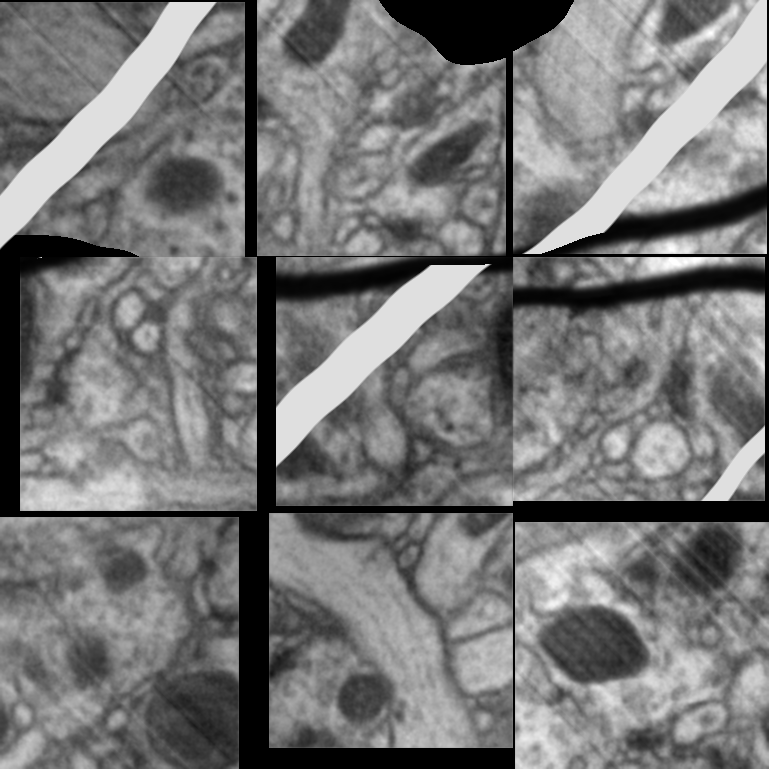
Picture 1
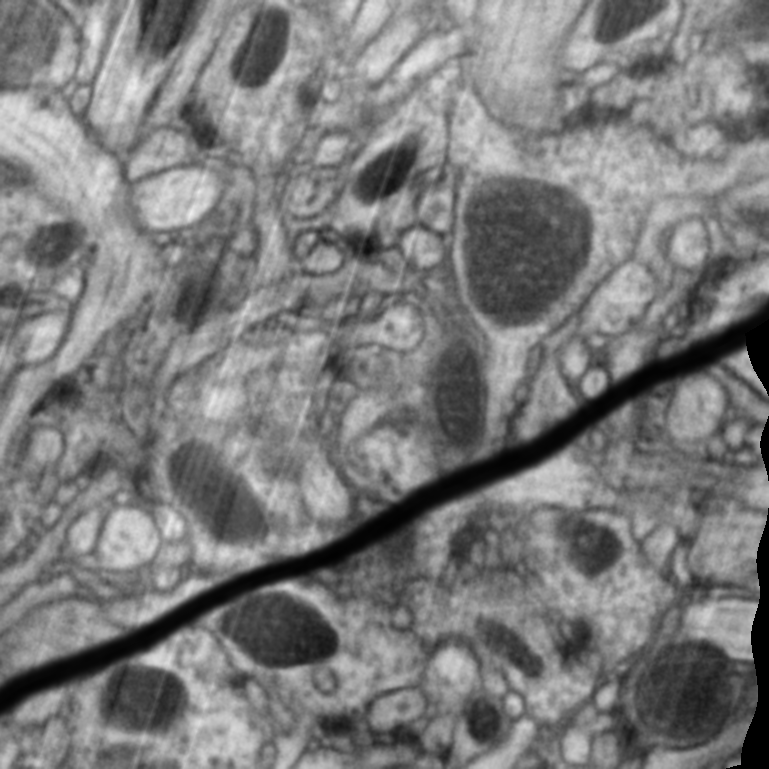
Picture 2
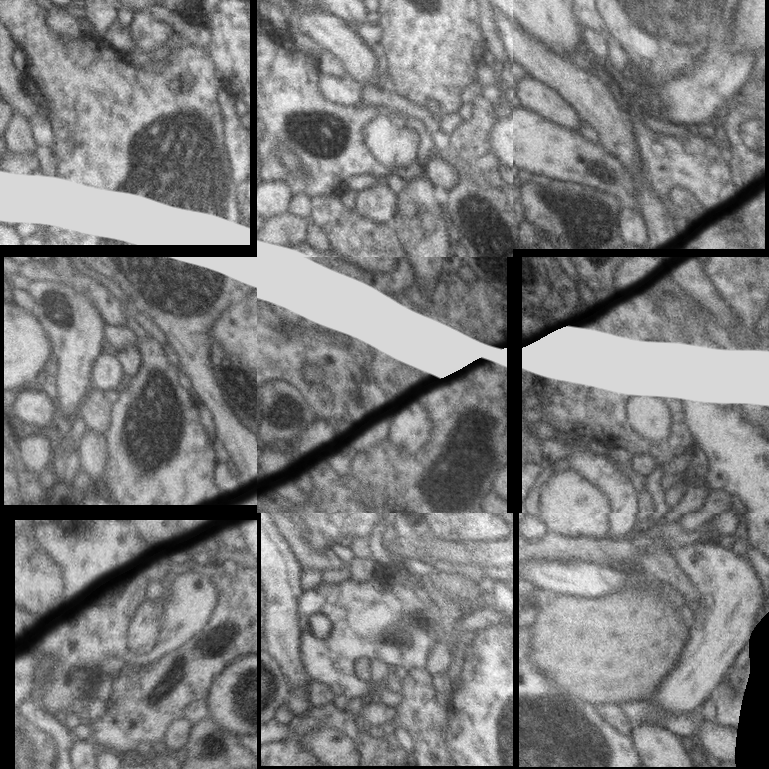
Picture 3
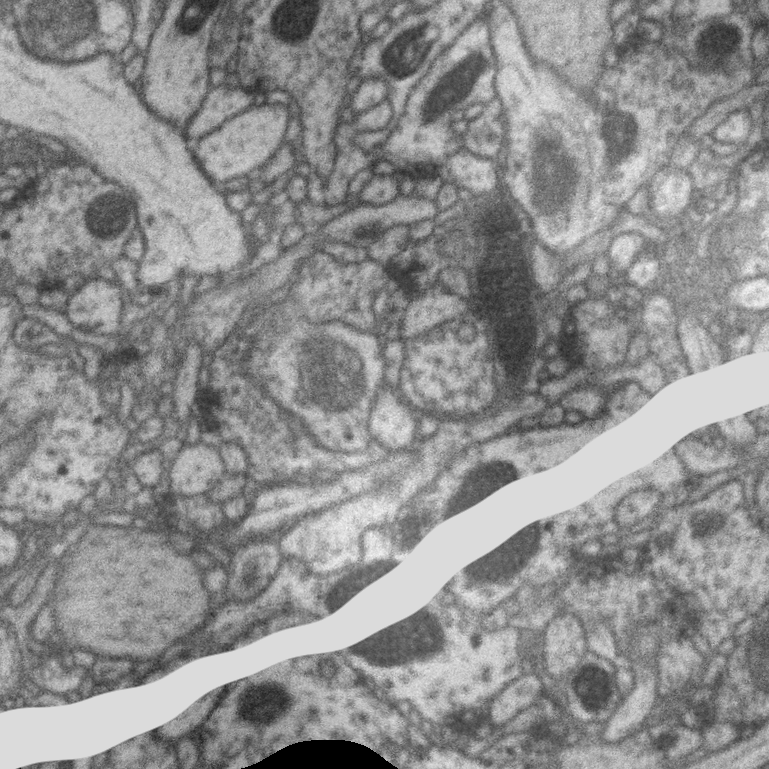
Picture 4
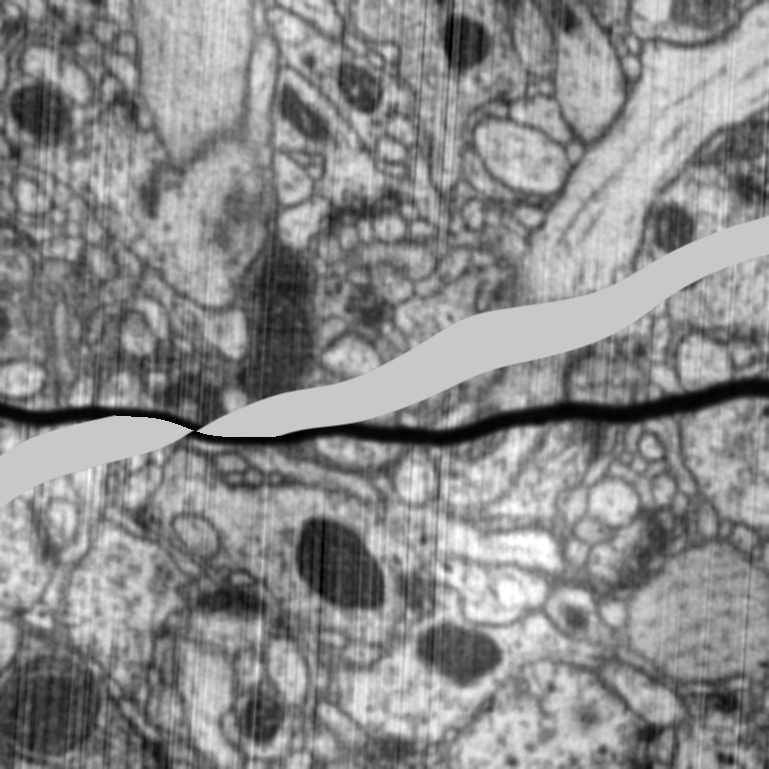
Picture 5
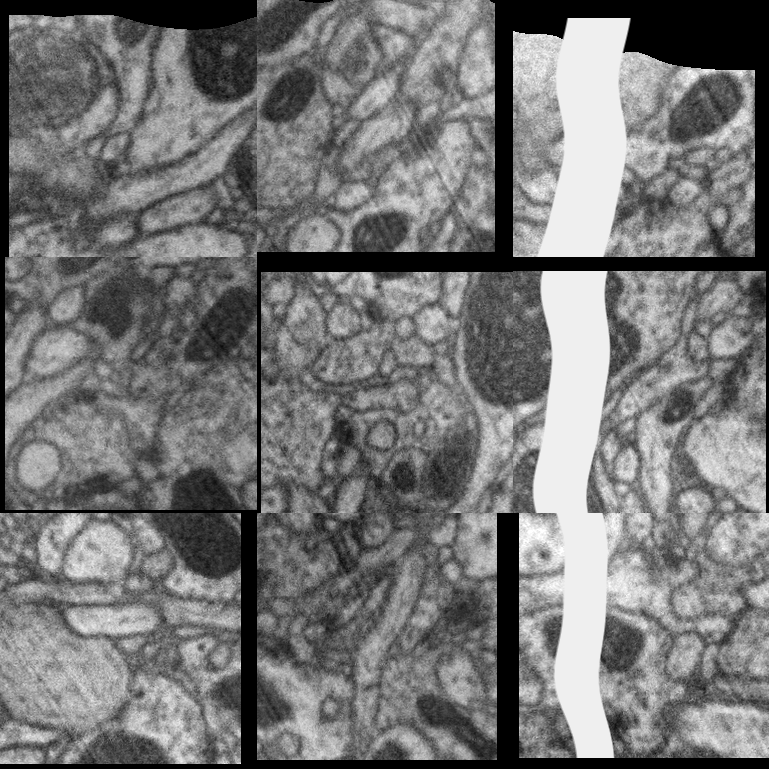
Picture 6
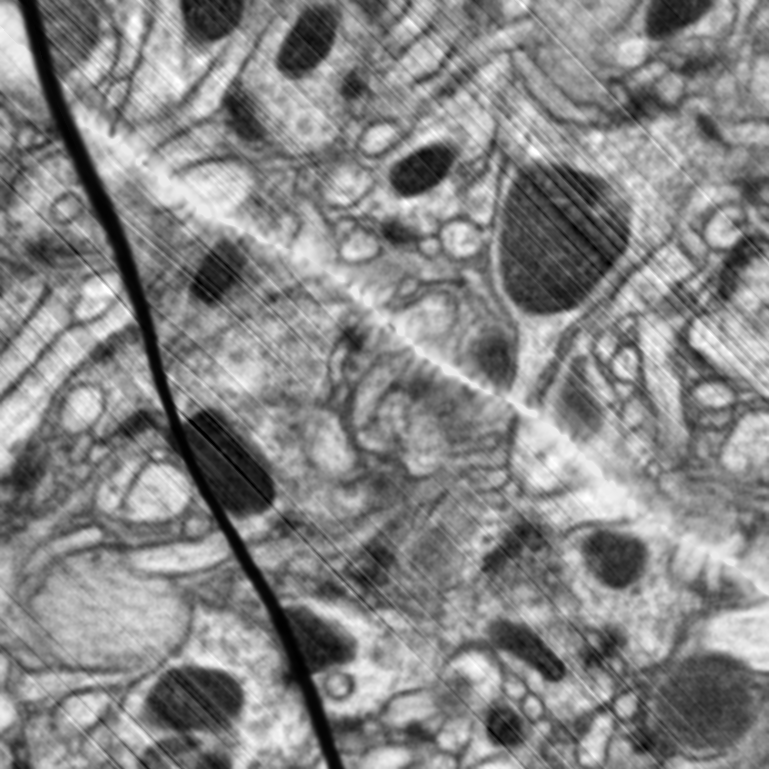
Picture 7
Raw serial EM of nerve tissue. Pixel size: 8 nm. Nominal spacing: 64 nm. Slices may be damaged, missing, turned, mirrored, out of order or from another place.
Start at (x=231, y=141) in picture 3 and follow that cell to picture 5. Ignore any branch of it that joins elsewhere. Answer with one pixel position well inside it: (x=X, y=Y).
(x=292, y=182)

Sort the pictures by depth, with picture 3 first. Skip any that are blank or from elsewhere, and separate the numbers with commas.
3, 6, 7, 2, 1, 4, 5

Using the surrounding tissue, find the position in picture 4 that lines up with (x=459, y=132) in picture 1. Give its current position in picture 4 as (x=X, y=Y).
(x=454, y=72)

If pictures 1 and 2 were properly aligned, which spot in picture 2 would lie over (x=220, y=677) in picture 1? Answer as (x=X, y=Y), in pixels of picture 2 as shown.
(x=704, y=644)

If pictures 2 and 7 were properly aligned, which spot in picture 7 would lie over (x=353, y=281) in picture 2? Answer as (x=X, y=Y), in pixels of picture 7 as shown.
(x=389, y=269)

